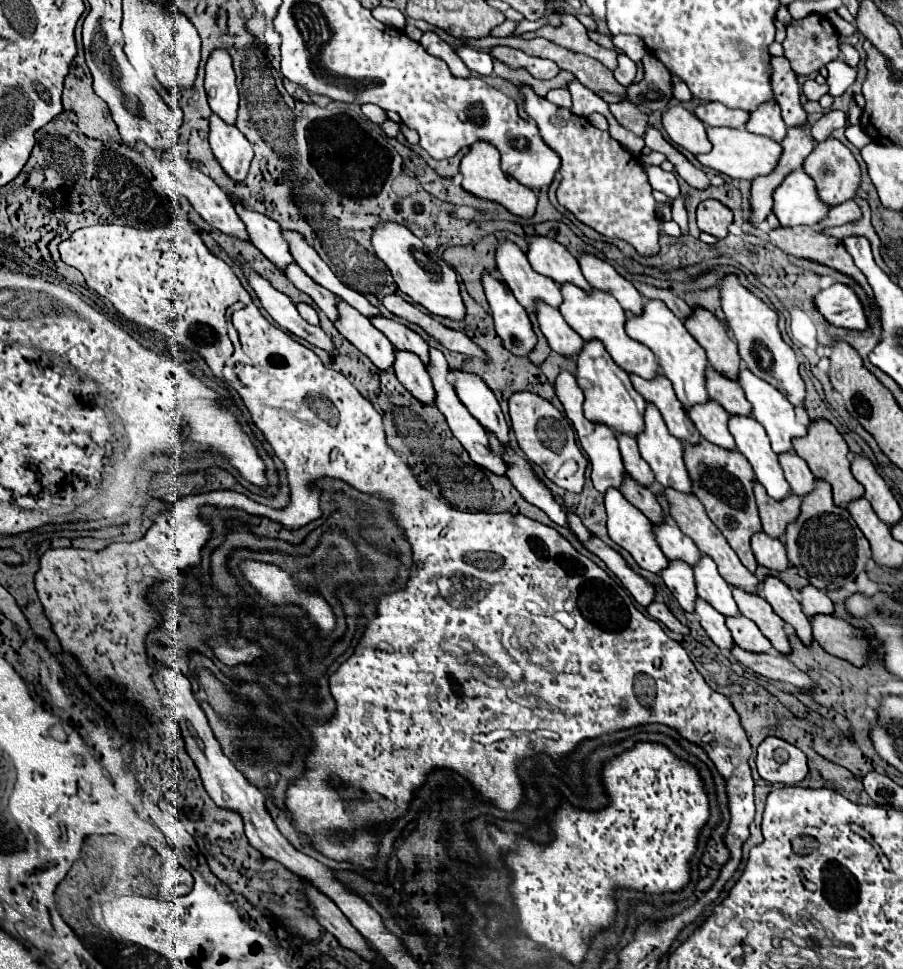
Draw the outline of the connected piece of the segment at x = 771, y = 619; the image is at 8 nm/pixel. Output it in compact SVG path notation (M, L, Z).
M734 588L734 600L736 600L742 616L750 618L762 630L762 634L772 642L774 650L778 650L782 656L788 656L792 652L788 636L784 632L784 620L780 620L776 616L772 606L764 598L752 596L744 590Z

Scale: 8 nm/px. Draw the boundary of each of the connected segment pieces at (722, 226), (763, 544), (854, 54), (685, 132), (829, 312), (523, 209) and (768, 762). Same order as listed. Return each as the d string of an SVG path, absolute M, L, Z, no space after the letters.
M704 200L698 206L698 228L716 238L726 238L732 224L732 210L718 200Z
M758 532L752 536L752 552L756 562L760 566L766 566L768 570L782 572L790 566L782 540L774 540L764 532Z
M842 44L842 46L840 46L840 50L842 50L842 60L844 60L848 66L856 68L856 64L858 64L858 60L860 60L858 50L856 50L856 48L852 48L850 44Z
M682 106L666 108L662 112L662 126L674 144L690 150L692 154L710 152L712 148L706 138L706 126Z
M832 284L830 288L814 296L816 310L826 318L828 324L848 330L866 330L864 308L852 288L844 284Z
M476 142L470 152L462 158L460 162L460 174L462 174L462 188L482 200L490 200L490 202L498 202L502 204L510 214L520 216L520 218L532 218L536 212L536 194L530 188L524 188L522 184L518 184L516 180L512 180L512 176L504 174L500 168L500 152L486 144L486 142Z
M770 736L756 750L756 770L766 782L794 786L808 774L808 764L802 750Z

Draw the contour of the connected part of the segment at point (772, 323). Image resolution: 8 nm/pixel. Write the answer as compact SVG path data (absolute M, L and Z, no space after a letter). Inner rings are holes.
M724 276L720 284L720 296L722 296L722 310L726 314L728 332L738 344L738 352L748 366L750 372L760 376L762 380L768 380L774 388L780 388L780 392L796 406L804 406L804 380L798 374L798 362L794 350L782 340L778 330L778 314L768 308L762 300L758 300L750 290L738 284L736 276Z

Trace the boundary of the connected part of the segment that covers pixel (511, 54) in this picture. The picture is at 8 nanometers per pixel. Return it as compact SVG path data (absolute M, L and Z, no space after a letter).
M494 46L494 48L490 48L488 54L492 58L496 58L496 60L504 62L510 68L524 68L524 70L528 70L528 54L524 54L520 50L506 48L506 46Z

